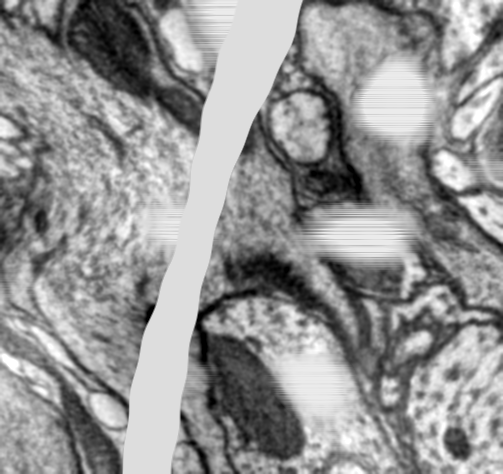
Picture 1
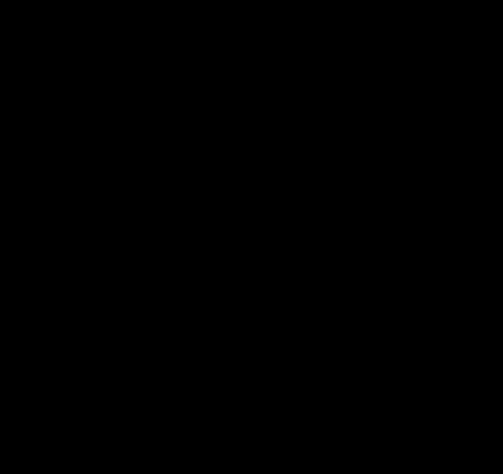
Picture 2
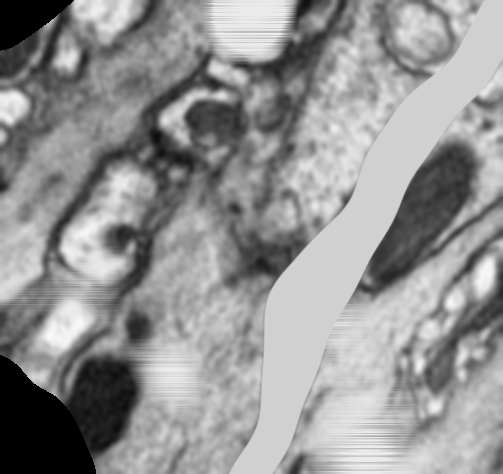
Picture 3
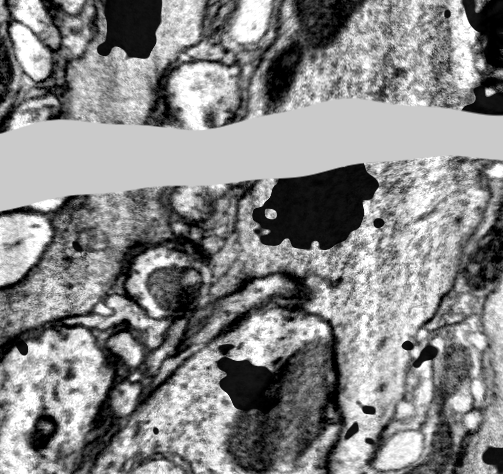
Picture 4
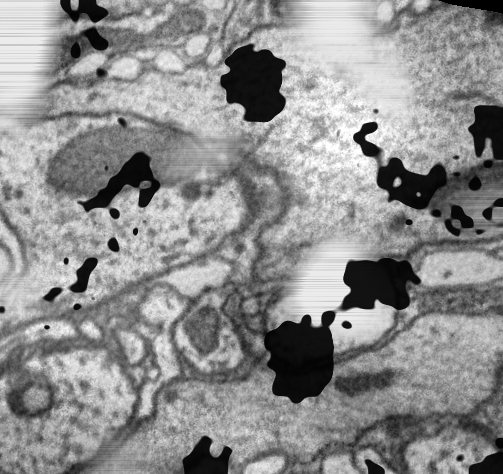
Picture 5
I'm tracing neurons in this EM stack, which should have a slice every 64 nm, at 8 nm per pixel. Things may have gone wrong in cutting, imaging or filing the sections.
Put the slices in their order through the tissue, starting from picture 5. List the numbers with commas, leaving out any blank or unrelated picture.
5, 3, 4, 1

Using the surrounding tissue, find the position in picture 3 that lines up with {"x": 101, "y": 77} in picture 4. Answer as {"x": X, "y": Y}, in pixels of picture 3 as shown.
{"x": 46, "y": 170}

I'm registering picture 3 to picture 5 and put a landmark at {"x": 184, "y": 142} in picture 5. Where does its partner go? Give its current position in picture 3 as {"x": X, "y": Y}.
{"x": 383, "y": 282}

